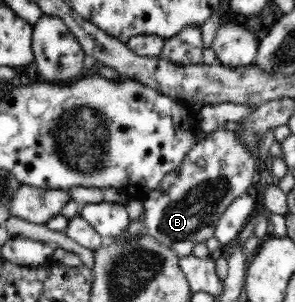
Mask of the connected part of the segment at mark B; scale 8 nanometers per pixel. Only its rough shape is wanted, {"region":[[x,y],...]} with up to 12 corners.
{"region":[[235,132],[192,146],[142,199],[146,233],[175,253],[215,234],[252,193]]}

